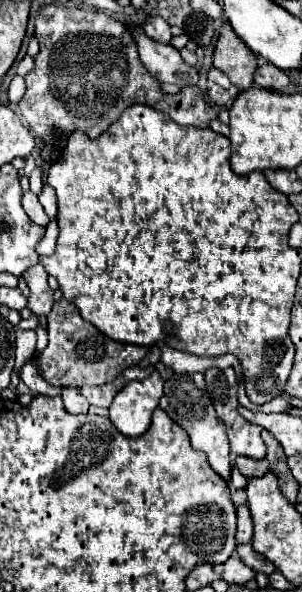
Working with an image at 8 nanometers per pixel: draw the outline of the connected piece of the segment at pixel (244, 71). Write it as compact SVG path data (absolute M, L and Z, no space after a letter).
M227 21L223 23L219 33L213 65L221 69L239 91L245 91L253 85L257 57L243 41L239 41L239 37L235 35L233 27Z

